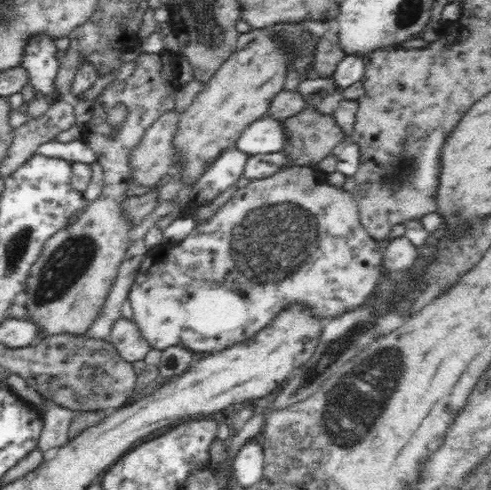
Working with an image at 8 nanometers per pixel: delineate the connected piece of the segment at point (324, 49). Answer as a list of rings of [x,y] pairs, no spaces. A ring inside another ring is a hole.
[[[326,31],[315,46],[313,69],[318,78],[333,78],[338,64],[345,58],[338,47],[338,35]]]

